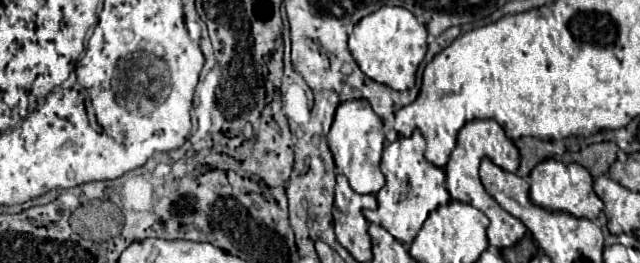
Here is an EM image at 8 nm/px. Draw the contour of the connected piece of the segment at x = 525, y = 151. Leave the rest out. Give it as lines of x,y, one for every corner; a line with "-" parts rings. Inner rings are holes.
520,138
520,140
516,140
516,146
518,146
520,156
522,156
522,162
520,162
520,168
518,168
516,174
522,176
522,178
528,178
532,168
538,162
554,156
552,144
544,142
544,140
538,140
538,138

